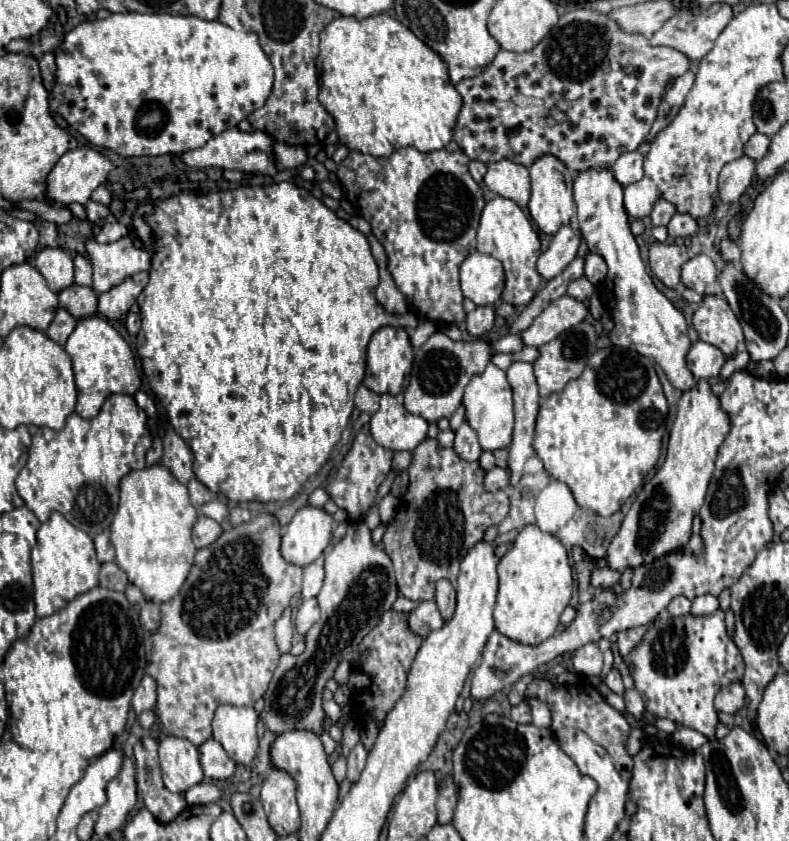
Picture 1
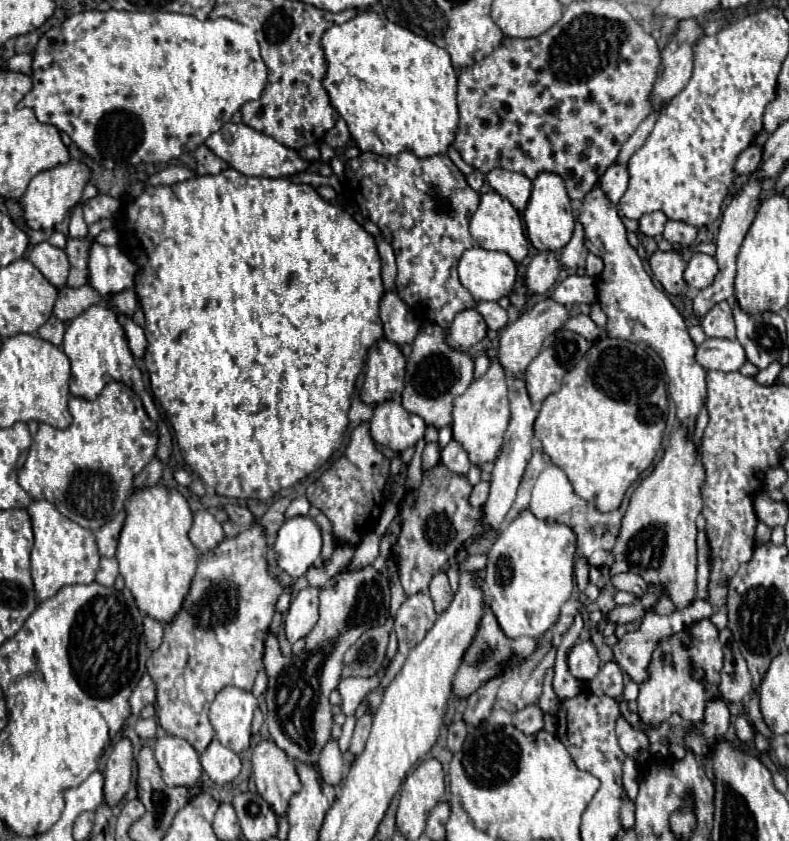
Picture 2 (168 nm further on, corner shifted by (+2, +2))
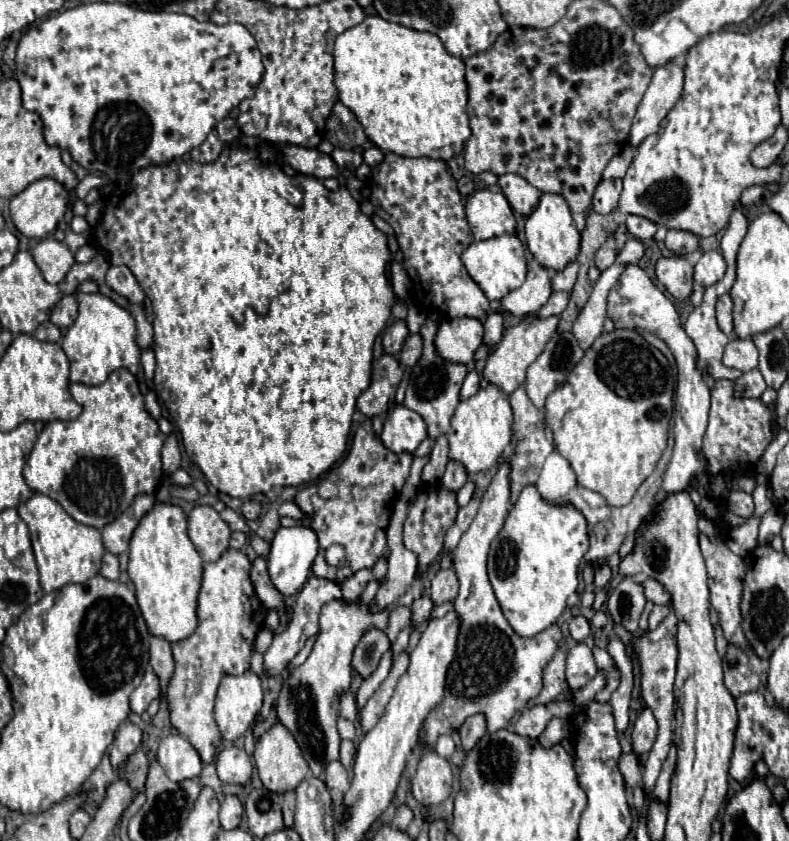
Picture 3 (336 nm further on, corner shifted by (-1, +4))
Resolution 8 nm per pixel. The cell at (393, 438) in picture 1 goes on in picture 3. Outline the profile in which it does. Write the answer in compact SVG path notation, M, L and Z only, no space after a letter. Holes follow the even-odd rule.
M394 406L384 420L384 430L380 438L384 446L396 454L414 454L414 450L426 436L426 422L420 414L412 412L406 406Z

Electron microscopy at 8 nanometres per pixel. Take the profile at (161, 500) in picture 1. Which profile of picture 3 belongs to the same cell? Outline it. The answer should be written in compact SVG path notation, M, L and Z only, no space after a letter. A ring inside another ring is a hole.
M158 502L148 512L130 540L130 580L136 586L140 612L150 634L176 644L194 634L198 626L198 590L202 582L202 558L186 532L186 514L182 508Z

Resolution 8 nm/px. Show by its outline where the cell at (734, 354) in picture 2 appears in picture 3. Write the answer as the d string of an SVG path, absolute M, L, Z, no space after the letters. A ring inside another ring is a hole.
M730 340L726 344L722 362L730 368L738 368L740 372L754 370L758 366L758 350L752 340Z

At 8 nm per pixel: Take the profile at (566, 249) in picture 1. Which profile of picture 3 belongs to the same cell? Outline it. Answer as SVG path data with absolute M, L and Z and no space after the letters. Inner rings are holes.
M532 264L532 268L526 274L526 282L520 288L508 292L500 300L500 310L518 318L534 316L544 306L544 302L548 302L550 294L552 294L550 272L538 264Z

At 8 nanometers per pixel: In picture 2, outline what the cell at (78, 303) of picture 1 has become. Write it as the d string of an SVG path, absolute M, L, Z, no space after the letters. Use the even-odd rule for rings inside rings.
M89 284L79 286L79 288L71 288L71 286L63 286L59 288L59 298L55 302L53 314L63 320L69 322L73 318L77 318L81 312L85 312L85 308L93 306L93 304L101 304L103 296L93 290Z

